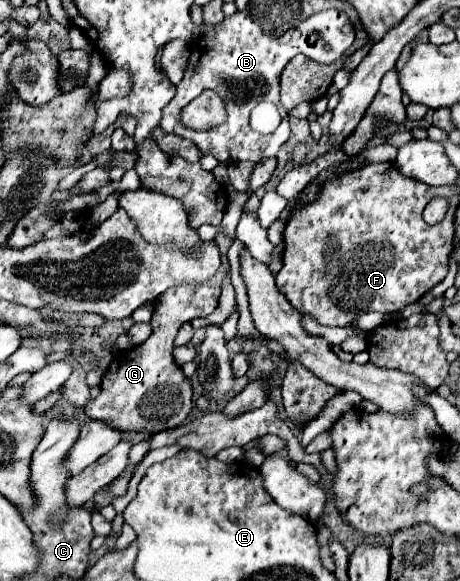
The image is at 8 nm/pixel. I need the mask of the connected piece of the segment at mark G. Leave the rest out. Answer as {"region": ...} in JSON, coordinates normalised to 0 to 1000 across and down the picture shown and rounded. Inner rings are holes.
{"region":[[[472,399],[467,420],[485,437],[476,468],[450,489],[428,489],[428,492],[389,489],[354,503],[354,509],[346,509],[328,547],[333,561],[328,578],[311,592],[250,609],[246,623],[237,627],[224,647],[220,678],[202,685],[185,702],[185,713],[193,719],[224,723],[254,740],[324,744],[324,747],[385,737],[389,730],[402,726],[402,719],[415,709],[420,671],[411,654],[398,647],[393,633],[376,620],[376,585],[398,554],[411,554],[420,547],[446,547],[472,530],[472,516],[480,506],[480,482],[498,461],[493,430],[502,427],[502,410],[489,399]]]}

